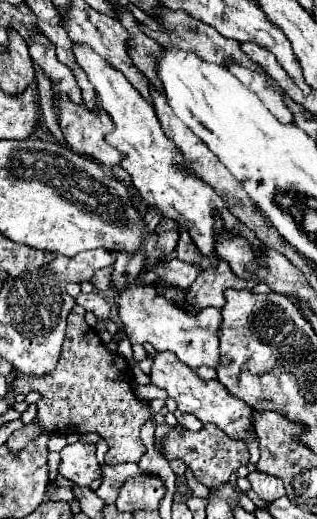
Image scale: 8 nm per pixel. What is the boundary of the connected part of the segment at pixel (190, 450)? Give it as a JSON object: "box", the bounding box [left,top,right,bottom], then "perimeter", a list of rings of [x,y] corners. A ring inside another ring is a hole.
{"box":[161,424,249,486],"perimeter":[[[205,424],[199,432],[172,428],[170,434],[162,440],[161,451],[167,460],[181,459],[185,466],[193,472],[197,482],[205,486],[221,486],[229,482],[231,472],[235,472],[239,466],[249,464],[249,450],[243,440],[231,440],[221,428],[215,428],[215,424]],[[215,430],[215,440],[205,432]]]}

